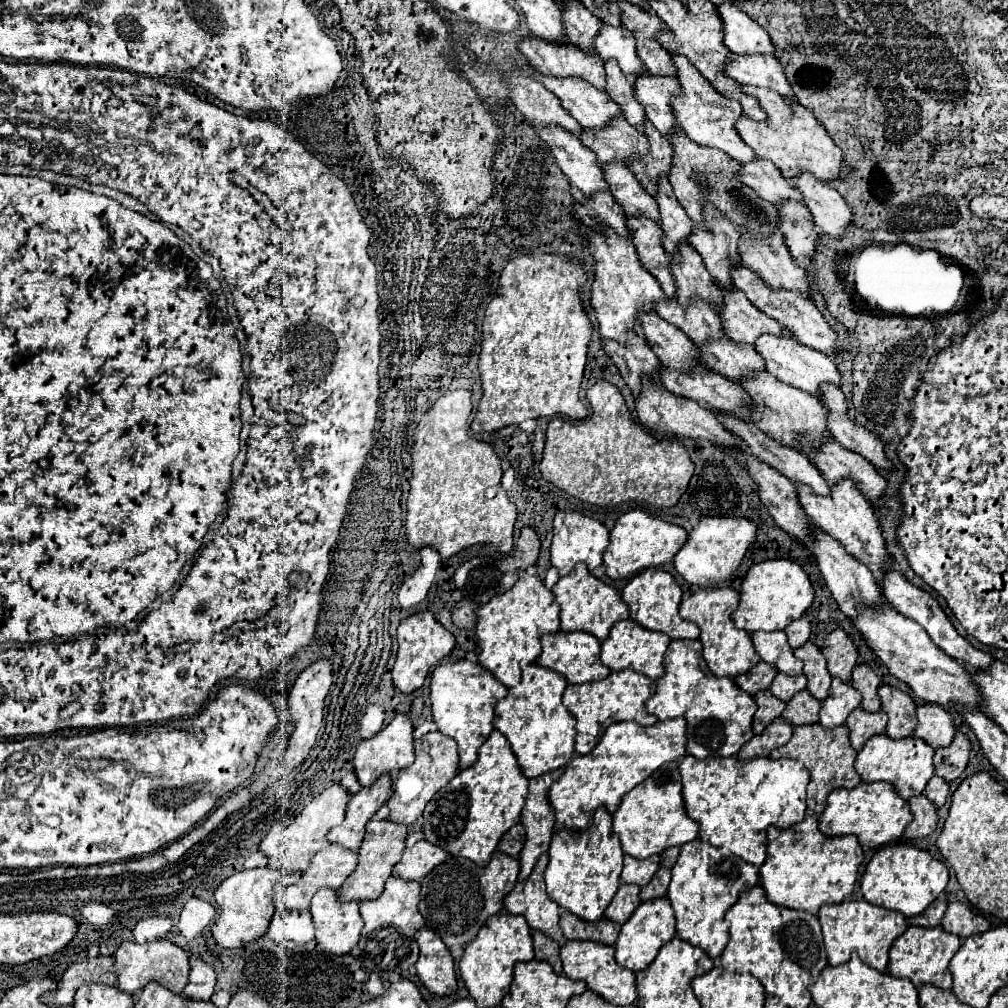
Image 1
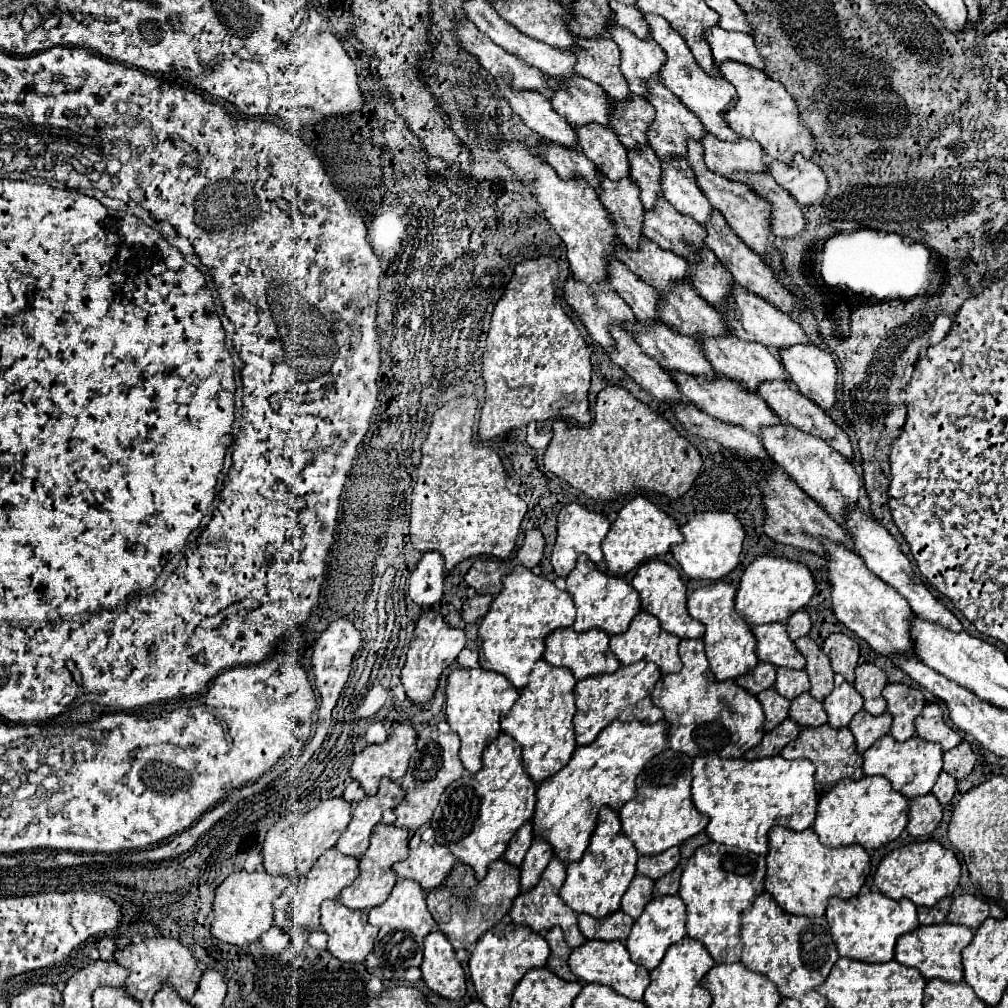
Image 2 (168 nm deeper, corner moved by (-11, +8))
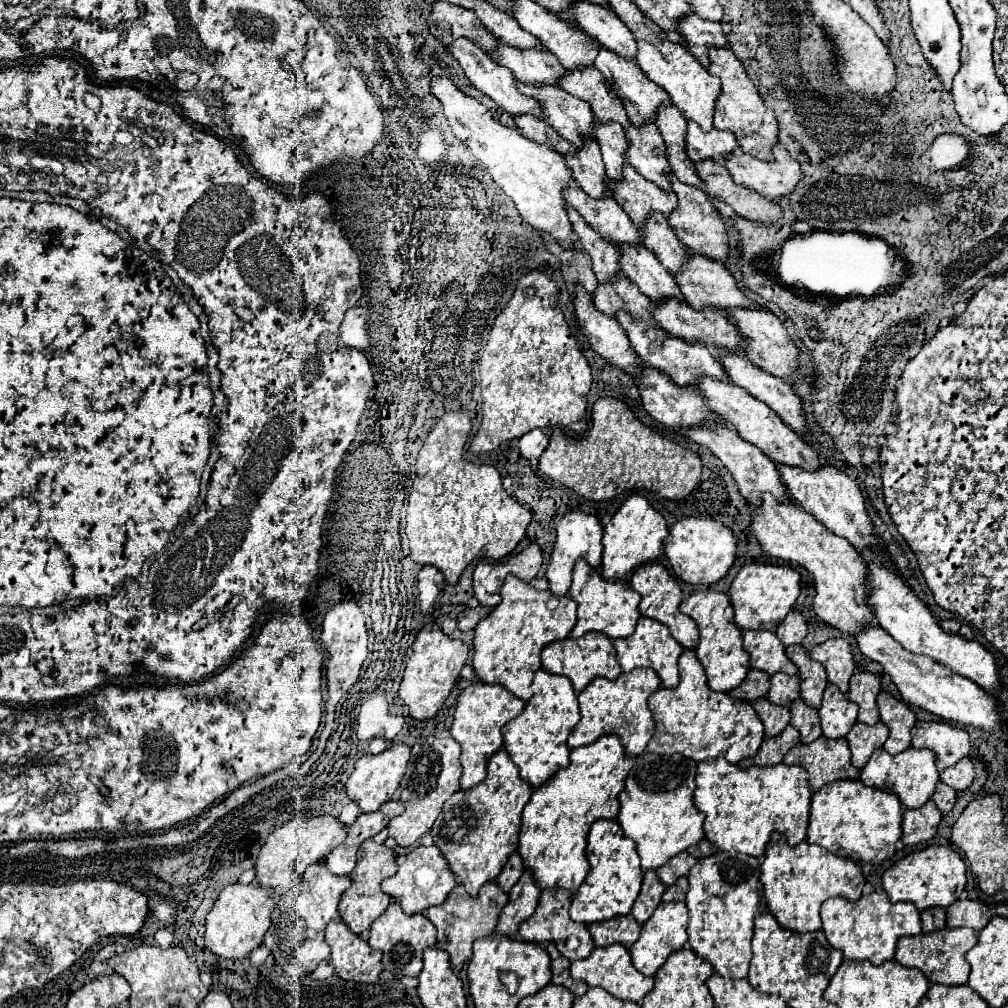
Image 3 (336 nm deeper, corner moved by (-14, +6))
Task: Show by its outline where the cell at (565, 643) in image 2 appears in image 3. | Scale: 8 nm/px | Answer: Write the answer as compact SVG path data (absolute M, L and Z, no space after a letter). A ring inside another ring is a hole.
M587 633L579 639L561 639L555 641L551 645L547 645L541 653L541 669L547 673L555 673L555 675L565 675L567 679L571 679L575 693L581 693L595 677L607 677L607 679L615 679L621 673L621 667L615 659L615 649L613 649L613 641L609 637L605 637L603 633Z

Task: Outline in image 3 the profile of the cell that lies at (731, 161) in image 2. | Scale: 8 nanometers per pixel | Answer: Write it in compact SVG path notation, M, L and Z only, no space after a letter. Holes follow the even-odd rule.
M693 121L687 125L687 155L691 161L701 159L723 159L729 153L735 153L739 147L735 143L735 137L731 131L701 131L699 125Z

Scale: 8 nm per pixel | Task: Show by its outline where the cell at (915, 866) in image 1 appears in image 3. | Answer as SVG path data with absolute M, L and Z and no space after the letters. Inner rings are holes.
M929 845L921 851L915 851L903 857L891 869L887 869L883 873L883 889L887 891L893 903L909 901L919 911L929 907L949 907L953 901L959 899L959 895L965 889L965 883L967 883L965 871L967 871L967 865L957 851L953 851L951 847Z

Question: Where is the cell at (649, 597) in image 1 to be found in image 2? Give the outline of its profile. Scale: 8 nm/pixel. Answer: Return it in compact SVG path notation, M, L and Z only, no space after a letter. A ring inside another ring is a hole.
M650 559L650 561L646 561L638 567L638 571L632 579L632 587L640 595L642 609L652 613L654 617L658 617L666 631L678 635L680 639L696 639L696 637L704 635L704 625L688 615L686 585L684 585L680 573L674 567L670 567L668 563L664 563L660 559Z

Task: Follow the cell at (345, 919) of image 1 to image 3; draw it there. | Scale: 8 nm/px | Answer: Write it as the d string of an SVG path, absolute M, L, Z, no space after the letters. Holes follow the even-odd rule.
M343 921L329 923L325 941L331 947L331 965L343 981L359 985L379 983L379 973L383 971L381 953L373 951L369 943L349 931Z

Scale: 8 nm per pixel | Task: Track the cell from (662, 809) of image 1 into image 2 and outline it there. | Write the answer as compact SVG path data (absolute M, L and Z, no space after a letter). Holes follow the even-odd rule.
M668 749L656 755L638 775L638 795L630 799L618 811L618 815L622 821L622 831L634 841L634 847L640 855L658 855L706 829L708 819L700 811L696 811L690 797L690 767L692 757Z

